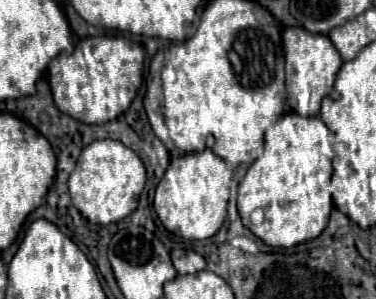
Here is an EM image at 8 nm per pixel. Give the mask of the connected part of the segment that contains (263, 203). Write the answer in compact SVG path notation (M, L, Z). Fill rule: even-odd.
M297 113L283 115L265 131L265 151L253 161L238 188L237 208L243 225L247 225L257 237L273 247L291 247L309 239L315 239L327 225L333 209L329 181L331 181L331 137L327 125L319 117L301 117Z

